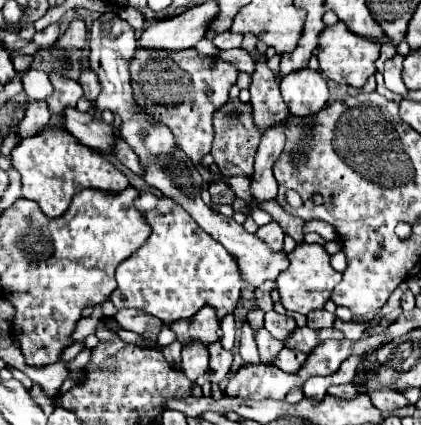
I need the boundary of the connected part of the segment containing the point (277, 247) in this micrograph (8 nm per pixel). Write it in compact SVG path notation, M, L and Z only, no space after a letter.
M270 221L268 225L262 225L255 234L260 235L260 239L264 239L272 247L272 251L282 251L286 233L276 221Z

